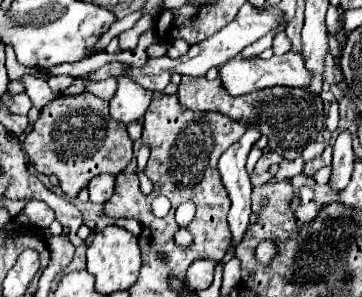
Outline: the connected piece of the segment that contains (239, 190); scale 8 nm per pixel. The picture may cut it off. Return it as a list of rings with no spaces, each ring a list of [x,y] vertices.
[[[256,128],[246,130],[246,134],[234,142],[218,160],[218,170],[222,176],[222,182],[230,194],[232,208],[228,212],[228,224],[232,230],[232,244],[236,246],[248,226],[250,220],[250,194],[252,194],[252,184],[250,176],[246,174],[246,156],[252,148],[252,144],[260,138],[260,132]]]

